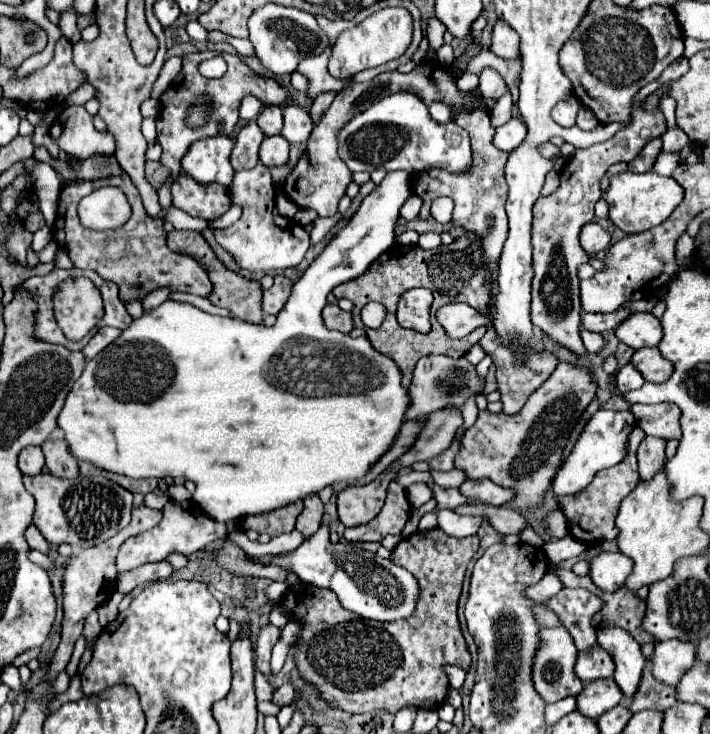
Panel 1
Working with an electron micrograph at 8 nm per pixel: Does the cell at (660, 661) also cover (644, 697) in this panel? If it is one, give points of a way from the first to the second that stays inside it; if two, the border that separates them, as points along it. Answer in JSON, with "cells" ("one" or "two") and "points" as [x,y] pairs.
{"cells":"two","points":[[649,665],[651,668],[651,673],[653,674],[653,677],[655,677],[656,680],[659,680],[661,683],[664,683],[665,685],[676,688]]}

